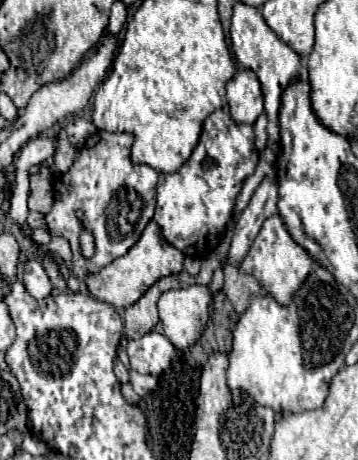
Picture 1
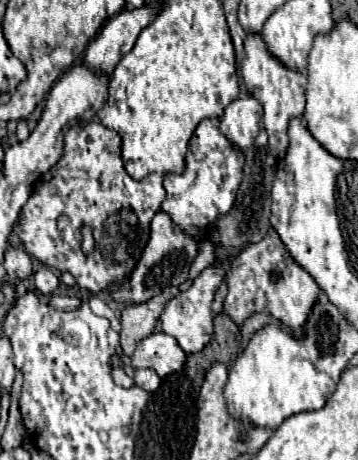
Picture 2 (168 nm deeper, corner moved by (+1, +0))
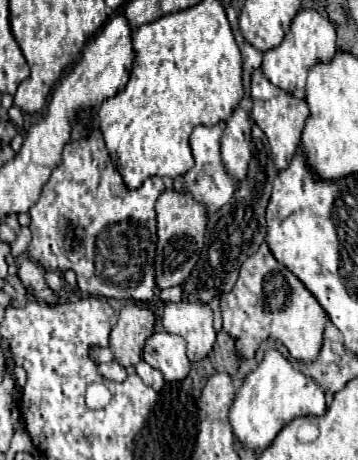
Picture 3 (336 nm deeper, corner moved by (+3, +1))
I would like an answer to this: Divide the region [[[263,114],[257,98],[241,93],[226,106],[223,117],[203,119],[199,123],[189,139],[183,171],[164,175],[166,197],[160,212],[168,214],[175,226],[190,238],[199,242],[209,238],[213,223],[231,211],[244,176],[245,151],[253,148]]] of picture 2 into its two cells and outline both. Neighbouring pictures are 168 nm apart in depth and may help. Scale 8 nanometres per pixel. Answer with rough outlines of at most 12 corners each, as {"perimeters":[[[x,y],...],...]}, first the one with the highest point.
{"perimeters":[[[241,93],[226,106],[221,132],[237,148],[251,150],[263,106]],[[203,119],[160,212],[199,242],[231,211],[246,153]]]}

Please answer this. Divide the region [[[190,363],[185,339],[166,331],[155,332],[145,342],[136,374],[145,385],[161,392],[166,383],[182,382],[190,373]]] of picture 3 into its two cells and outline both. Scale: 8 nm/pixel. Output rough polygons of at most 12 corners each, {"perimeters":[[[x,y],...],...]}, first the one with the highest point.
{"perimeters":[[[166,331],[147,338],[142,360],[166,383],[192,366],[185,339]],[[140,361],[136,374],[145,385],[161,392],[166,382],[158,369]]]}

